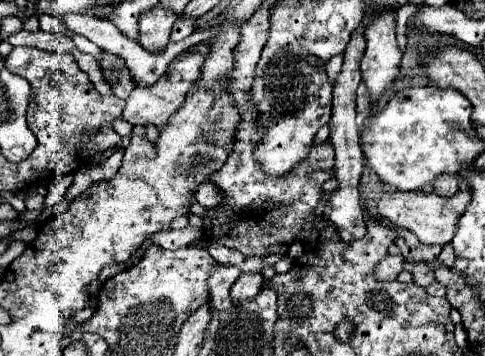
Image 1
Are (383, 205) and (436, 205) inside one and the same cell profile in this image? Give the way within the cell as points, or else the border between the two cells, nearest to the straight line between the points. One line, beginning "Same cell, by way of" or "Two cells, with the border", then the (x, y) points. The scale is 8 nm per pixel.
Same cell, by way of (412, 199)

